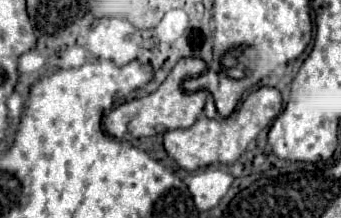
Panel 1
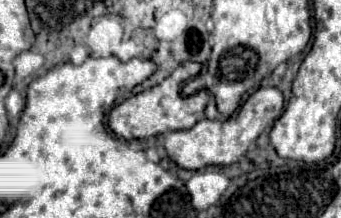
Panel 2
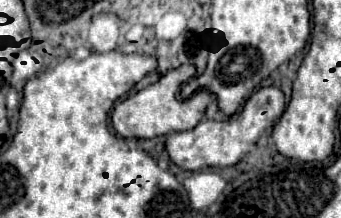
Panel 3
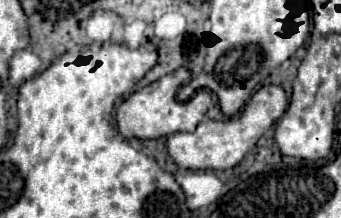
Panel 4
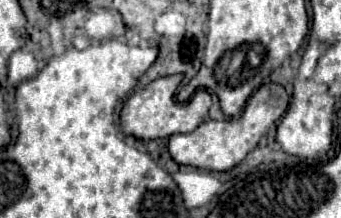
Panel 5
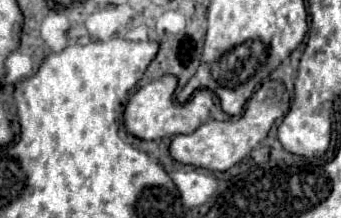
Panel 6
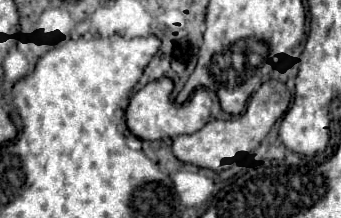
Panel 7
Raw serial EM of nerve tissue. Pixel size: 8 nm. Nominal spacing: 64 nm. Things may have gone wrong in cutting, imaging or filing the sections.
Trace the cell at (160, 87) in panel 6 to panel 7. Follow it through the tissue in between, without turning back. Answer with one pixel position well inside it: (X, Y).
(152, 116)

